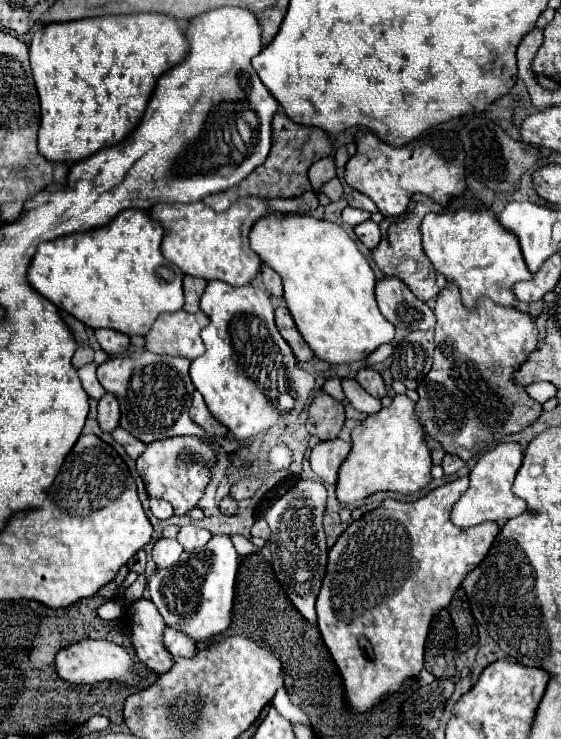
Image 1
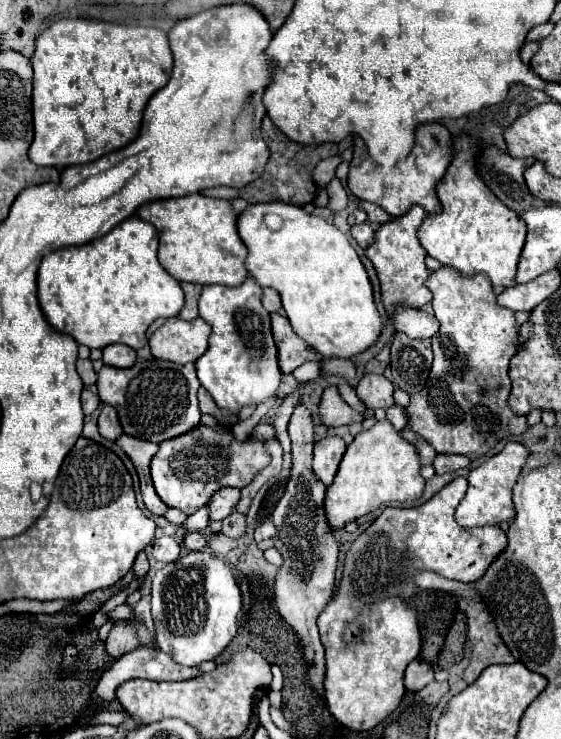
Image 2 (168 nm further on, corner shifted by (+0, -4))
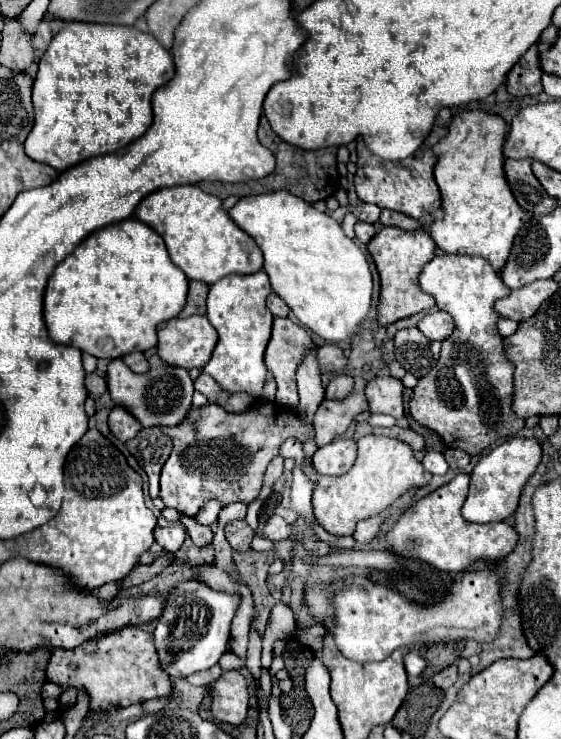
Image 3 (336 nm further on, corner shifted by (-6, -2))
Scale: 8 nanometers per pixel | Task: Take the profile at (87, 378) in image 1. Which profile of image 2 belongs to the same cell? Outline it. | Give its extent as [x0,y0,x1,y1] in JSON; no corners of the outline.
[82,390,100,416]

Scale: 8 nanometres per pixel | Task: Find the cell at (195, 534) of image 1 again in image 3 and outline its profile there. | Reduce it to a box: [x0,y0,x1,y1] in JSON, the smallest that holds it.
[182,516,214,546]

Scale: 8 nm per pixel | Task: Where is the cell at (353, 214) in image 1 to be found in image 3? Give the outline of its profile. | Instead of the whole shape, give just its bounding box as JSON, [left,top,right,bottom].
[352,204,380,224]

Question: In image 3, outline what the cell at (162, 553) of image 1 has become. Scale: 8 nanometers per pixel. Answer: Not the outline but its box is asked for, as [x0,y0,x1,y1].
[154,524,186,554]

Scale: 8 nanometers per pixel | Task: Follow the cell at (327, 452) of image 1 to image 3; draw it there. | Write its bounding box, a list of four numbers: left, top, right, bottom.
[312,440,356,476]

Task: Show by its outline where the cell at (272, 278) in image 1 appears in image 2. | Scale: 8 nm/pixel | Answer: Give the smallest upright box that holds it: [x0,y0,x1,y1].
[262,288,282,312]

